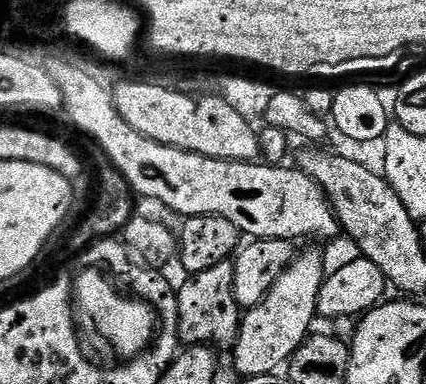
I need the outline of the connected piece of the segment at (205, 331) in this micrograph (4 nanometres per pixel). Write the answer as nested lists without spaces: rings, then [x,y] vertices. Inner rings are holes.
[[[220,262],[207,272],[186,277],[177,290],[177,336],[186,347],[212,344],[214,347],[232,347],[241,330],[242,307],[235,300],[235,272],[233,262]]]

